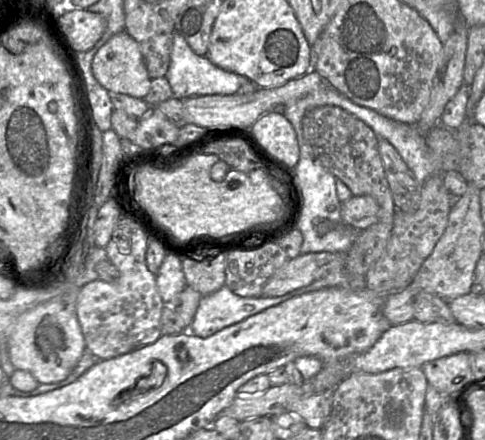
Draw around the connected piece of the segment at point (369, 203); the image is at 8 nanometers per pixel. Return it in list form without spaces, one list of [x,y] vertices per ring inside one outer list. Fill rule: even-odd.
[[[352,195],[341,204],[341,219],[358,230],[364,230],[376,222],[379,205],[370,195]]]

